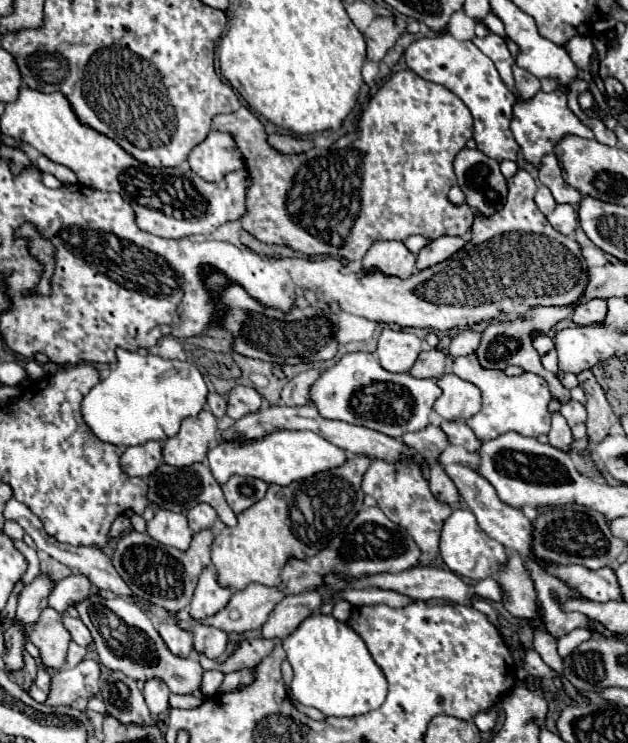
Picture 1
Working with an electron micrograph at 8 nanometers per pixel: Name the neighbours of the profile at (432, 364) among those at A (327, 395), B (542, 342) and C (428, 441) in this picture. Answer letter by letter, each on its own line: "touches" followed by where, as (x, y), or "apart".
A: touches (418, 377)
B: apart
C: apart

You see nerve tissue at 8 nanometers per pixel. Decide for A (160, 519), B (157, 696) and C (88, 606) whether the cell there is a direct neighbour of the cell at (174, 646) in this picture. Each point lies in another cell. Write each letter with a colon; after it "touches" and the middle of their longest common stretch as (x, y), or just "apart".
A: apart
B: apart
C: touches (167, 646)

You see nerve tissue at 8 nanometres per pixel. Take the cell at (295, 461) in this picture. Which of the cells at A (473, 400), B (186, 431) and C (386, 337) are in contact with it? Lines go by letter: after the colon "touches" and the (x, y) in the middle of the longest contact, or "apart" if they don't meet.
A: apart
B: touches (208, 450)
C: apart

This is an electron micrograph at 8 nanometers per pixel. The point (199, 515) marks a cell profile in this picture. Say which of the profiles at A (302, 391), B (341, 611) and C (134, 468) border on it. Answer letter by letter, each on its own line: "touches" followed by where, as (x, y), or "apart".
A: apart
B: apart
C: apart

